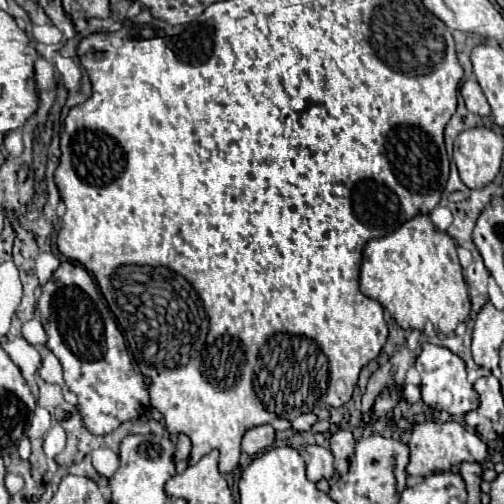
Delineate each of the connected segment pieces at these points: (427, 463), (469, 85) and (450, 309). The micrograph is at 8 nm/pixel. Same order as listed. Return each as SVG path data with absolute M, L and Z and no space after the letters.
M448 421L448 423L418 423L412 429L410 439L410 463L406 467L408 475L430 475L438 471L450 471L452 467L458 467L462 461L478 461L482 463L488 457L488 445L474 433L468 431L464 425Z
M476 79L464 81L464 85L460 87L460 93L462 93L464 103L466 103L466 107L468 107L470 113L476 113L480 117L490 115L490 105L488 105L488 101L486 101L480 85L476 83Z
M416 215L400 225L386 237L378 237L366 243L362 249L362 267L360 267L360 291L366 297L376 299L390 315L398 321L402 329L424 329L426 321L432 321L438 333L450 335L470 313L468 287L462 277L462 267L456 257L456 243L448 233L442 233L434 227L428 215Z

